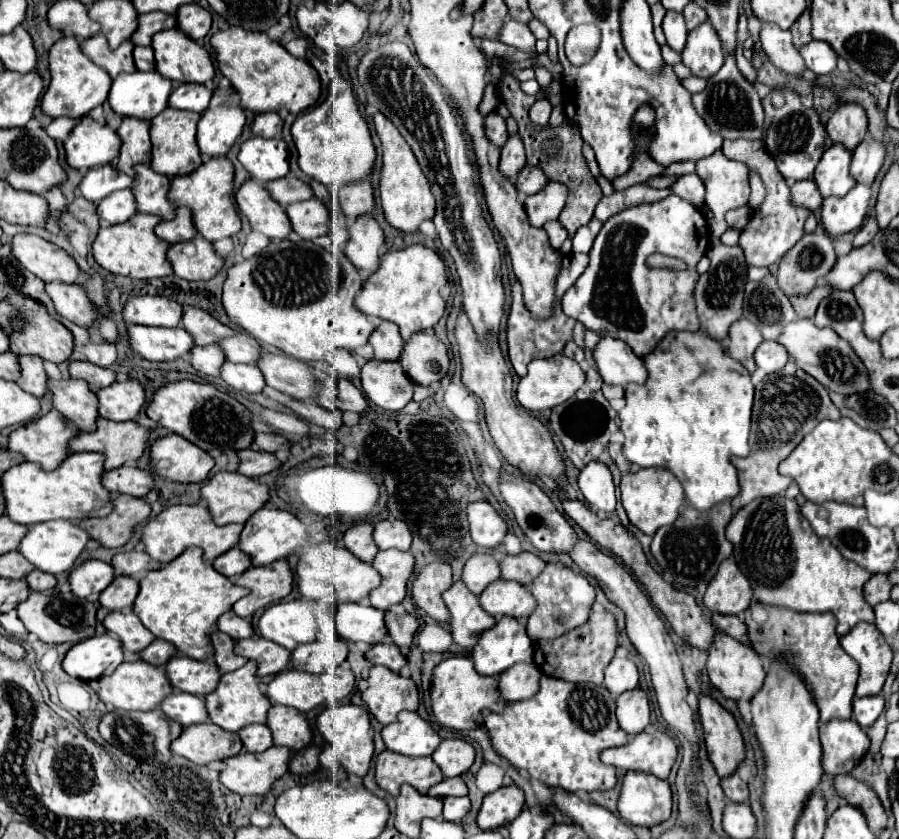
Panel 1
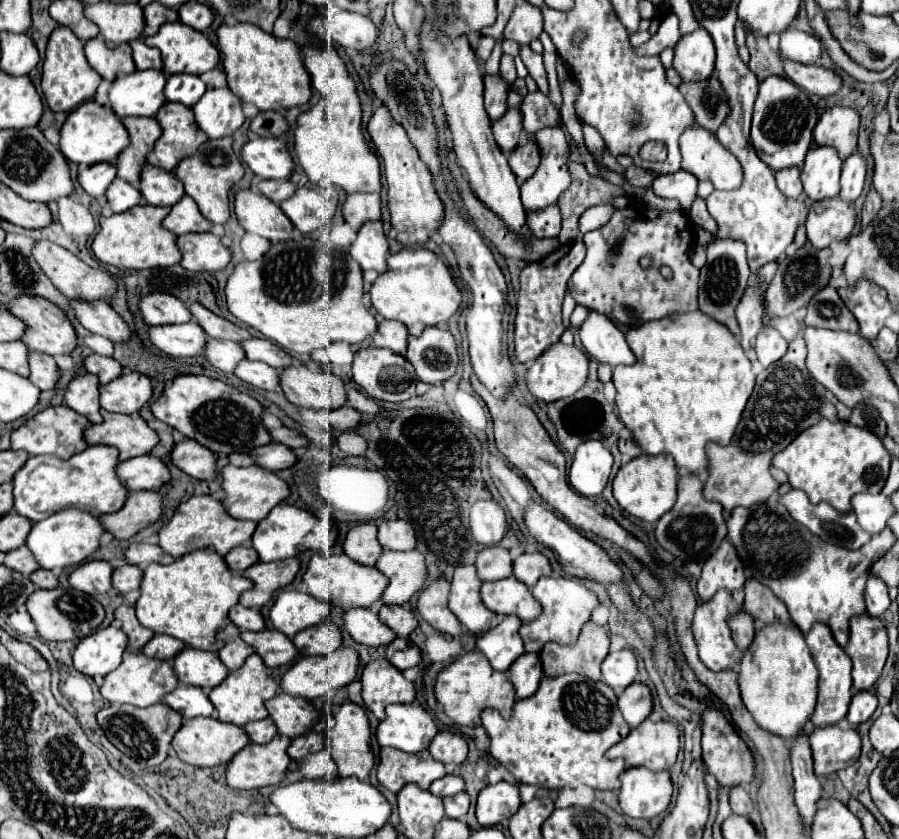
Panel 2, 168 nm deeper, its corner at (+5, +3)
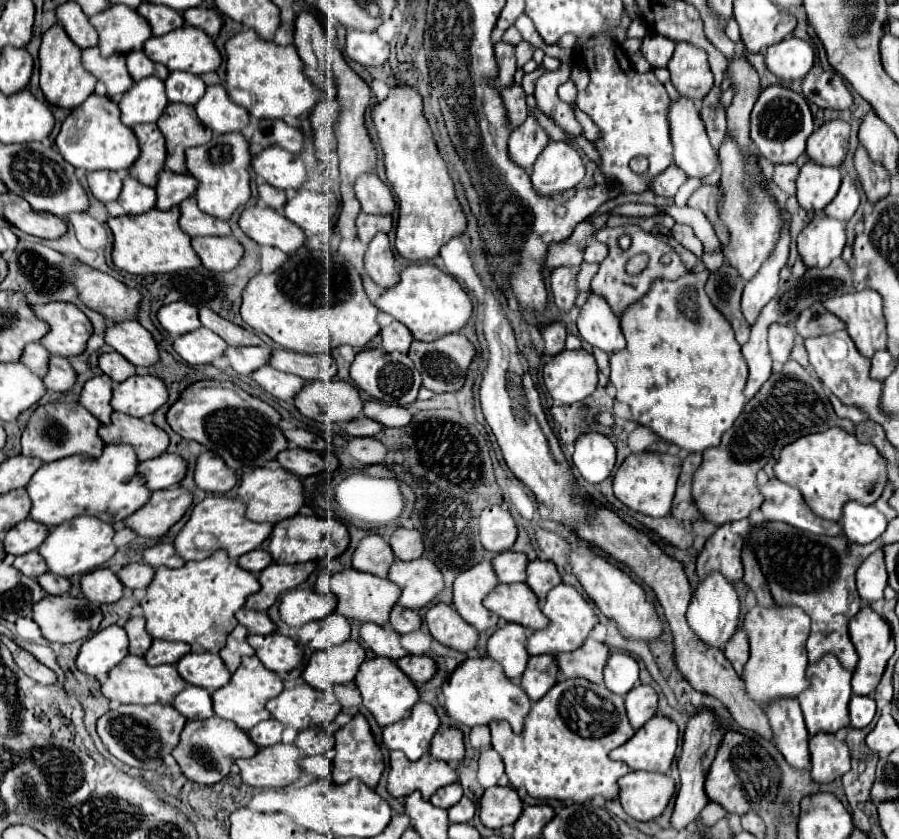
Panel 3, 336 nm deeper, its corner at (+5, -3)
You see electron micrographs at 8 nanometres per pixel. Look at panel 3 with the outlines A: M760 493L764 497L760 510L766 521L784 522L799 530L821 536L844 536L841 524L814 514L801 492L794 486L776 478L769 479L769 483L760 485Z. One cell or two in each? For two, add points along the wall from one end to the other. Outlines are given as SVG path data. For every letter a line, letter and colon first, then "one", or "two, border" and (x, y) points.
A: one

